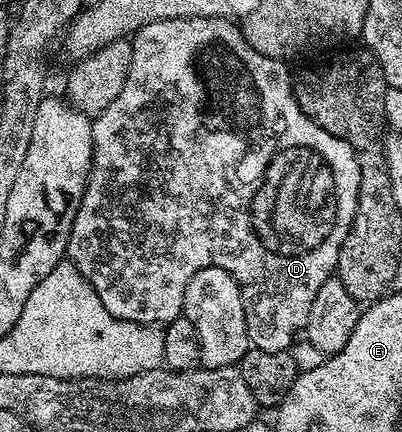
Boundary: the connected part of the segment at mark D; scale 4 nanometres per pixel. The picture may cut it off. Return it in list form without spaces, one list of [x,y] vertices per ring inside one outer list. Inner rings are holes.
[[[175,18],[174,20],[154,20],[154,24],[146,24],[141,30],[137,30],[135,34],[131,35],[130,41],[132,43],[132,55],[130,56],[130,72],[126,72],[126,84],[122,84],[122,92],[118,92],[118,97],[114,99],[114,104],[110,104],[110,108],[106,108],[101,114],[95,115],[92,124],[92,170],[88,174],[88,187],[84,190],[82,204],[74,216],[74,224],[72,225],[70,240],[68,241],[67,261],[71,262],[75,266],[76,271],[95,288],[97,296],[102,300],[106,312],[110,312],[110,316],[126,322],[141,322],[144,326],[167,324],[181,317],[184,313],[186,284],[190,284],[194,272],[198,272],[202,268],[210,268],[211,266],[222,268],[226,272],[230,272],[230,276],[234,276],[234,280],[240,285],[242,300],[244,301],[244,311],[246,312],[249,343],[255,349],[265,350],[266,352],[288,350],[291,347],[292,337],[296,333],[299,335],[304,329],[306,320],[310,316],[310,304],[314,304],[314,295],[318,293],[318,288],[322,288],[322,284],[326,284],[326,280],[335,275],[340,249],[346,240],[348,229],[351,228],[352,221],[356,215],[358,192],[360,191],[360,169],[358,168],[358,160],[356,159],[354,148],[350,148],[350,144],[346,144],[346,140],[342,140],[338,136],[326,132],[326,128],[322,128],[314,120],[310,120],[304,115],[302,108],[296,103],[296,98],[292,94],[290,70],[284,67],[287,65],[283,61],[268,58],[262,52],[254,49],[244,39],[244,34],[240,31],[239,25],[235,21],[227,18]]]

